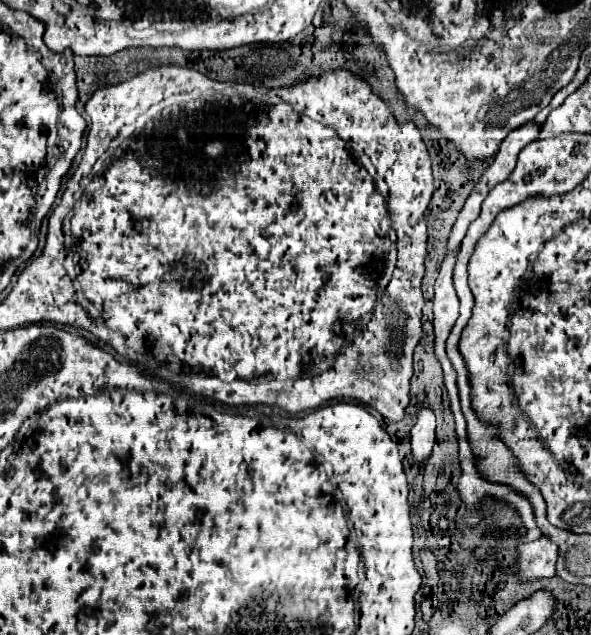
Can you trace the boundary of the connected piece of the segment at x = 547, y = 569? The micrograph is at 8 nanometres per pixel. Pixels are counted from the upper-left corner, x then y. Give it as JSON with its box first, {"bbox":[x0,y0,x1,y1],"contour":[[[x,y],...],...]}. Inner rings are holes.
{"bbox":[518,536,556,578],"contour":[[[542,536],[536,542],[518,546],[518,568],[520,578],[552,578],[556,574],[556,542]]]}

